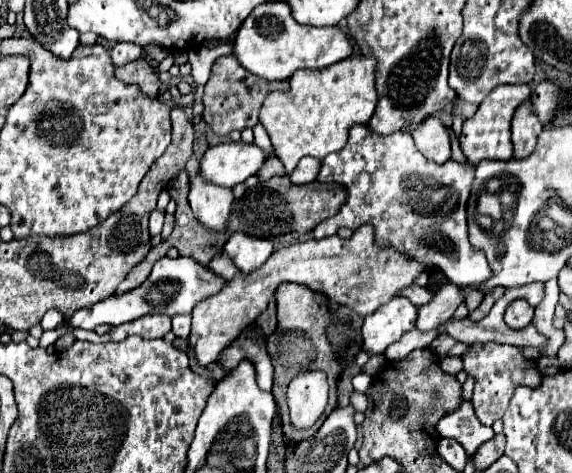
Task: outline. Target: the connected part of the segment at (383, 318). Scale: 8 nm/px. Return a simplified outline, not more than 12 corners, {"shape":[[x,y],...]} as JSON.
{"shape":[[404,296],[368,314],[362,350],[384,354],[416,326],[418,308]]}

